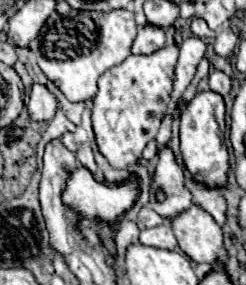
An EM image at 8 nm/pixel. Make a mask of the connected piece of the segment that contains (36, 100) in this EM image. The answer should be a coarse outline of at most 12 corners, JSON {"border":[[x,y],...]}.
{"border":[[34,84],[28,98],[32,120],[52,120],[58,98],[44,84]]}

